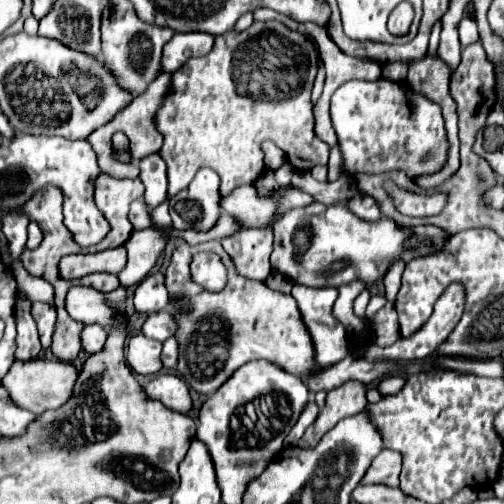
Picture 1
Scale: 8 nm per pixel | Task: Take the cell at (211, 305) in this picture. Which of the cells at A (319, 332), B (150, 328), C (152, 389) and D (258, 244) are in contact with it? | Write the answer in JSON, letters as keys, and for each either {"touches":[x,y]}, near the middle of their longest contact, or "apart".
{"A":{"touches":[307,327]},"B":{"touches":[173,319]},"C":{"touches":[181,378]},"D":{"touches":[235,268]}}

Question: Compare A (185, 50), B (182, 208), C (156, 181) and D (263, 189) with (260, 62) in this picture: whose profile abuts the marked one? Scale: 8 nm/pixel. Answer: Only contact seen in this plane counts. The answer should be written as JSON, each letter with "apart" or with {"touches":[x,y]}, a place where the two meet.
{"A":{"touches":[196,56]},"B":{"touches":[193,178]},"C":{"touches":[166,173]},"D":{"touches":[258,177]}}

